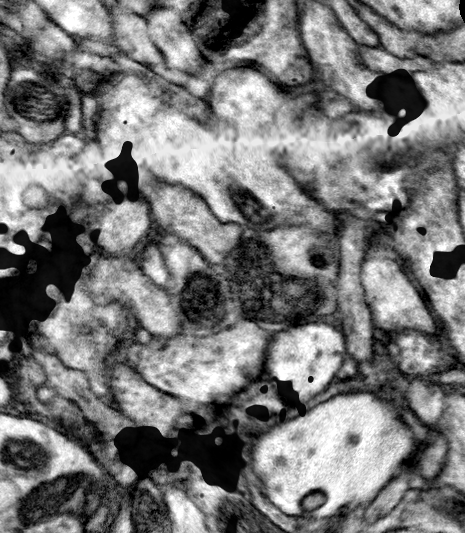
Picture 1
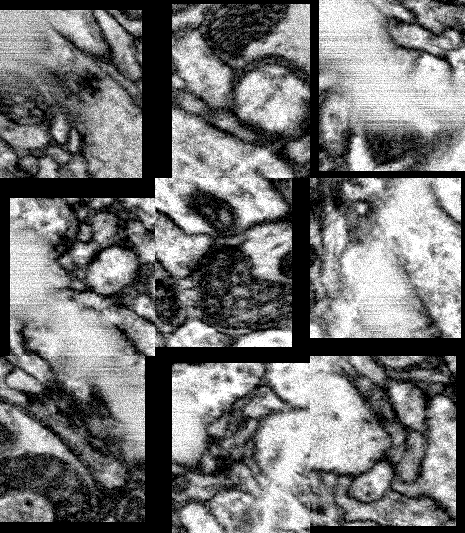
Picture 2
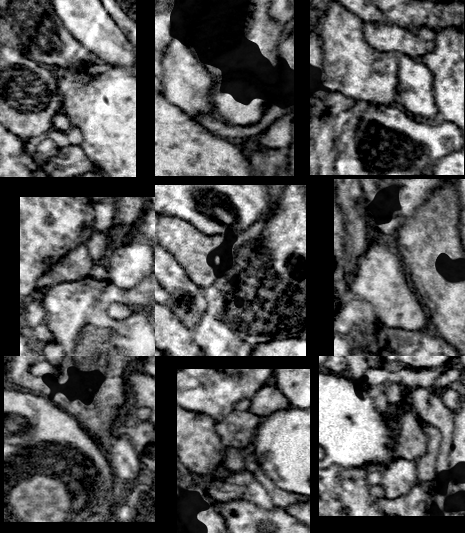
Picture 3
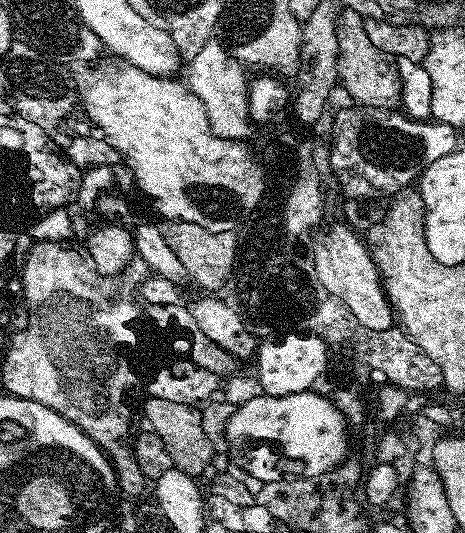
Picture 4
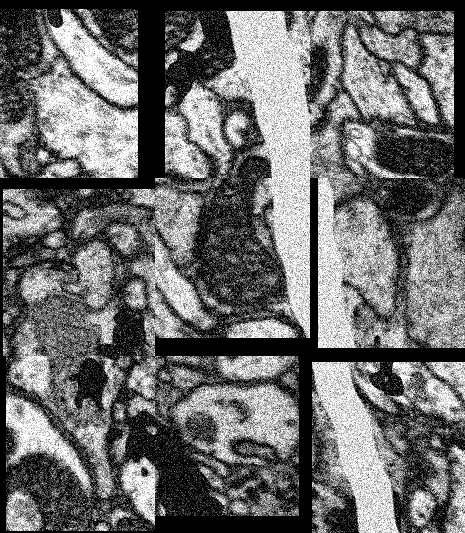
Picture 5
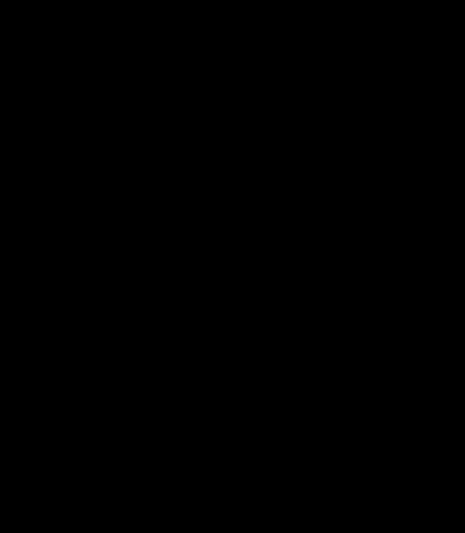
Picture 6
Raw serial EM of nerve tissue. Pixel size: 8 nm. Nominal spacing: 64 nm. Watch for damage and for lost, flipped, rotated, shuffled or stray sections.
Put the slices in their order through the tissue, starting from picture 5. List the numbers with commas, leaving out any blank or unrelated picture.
5, 4, 3, 2, 1

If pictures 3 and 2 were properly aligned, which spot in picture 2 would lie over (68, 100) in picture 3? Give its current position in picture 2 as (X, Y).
(64, 110)

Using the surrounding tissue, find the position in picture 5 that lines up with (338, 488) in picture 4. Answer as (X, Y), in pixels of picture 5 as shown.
(328, 512)

